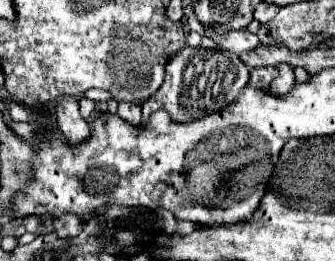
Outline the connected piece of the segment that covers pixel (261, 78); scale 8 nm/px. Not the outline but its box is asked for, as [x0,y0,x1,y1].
[248,67,276,89]

